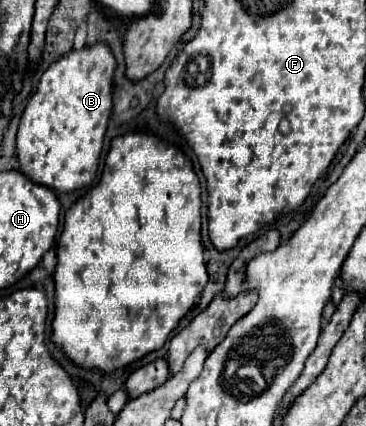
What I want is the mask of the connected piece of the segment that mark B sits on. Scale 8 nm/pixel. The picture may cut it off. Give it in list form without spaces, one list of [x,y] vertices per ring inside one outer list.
[[[100,43],[82,51],[70,51],[70,55],[60,57],[42,73],[36,95],[32,95],[22,113],[16,135],[20,171],[30,181],[58,193],[70,193],[94,181],[112,113],[114,69],[114,55]]]

